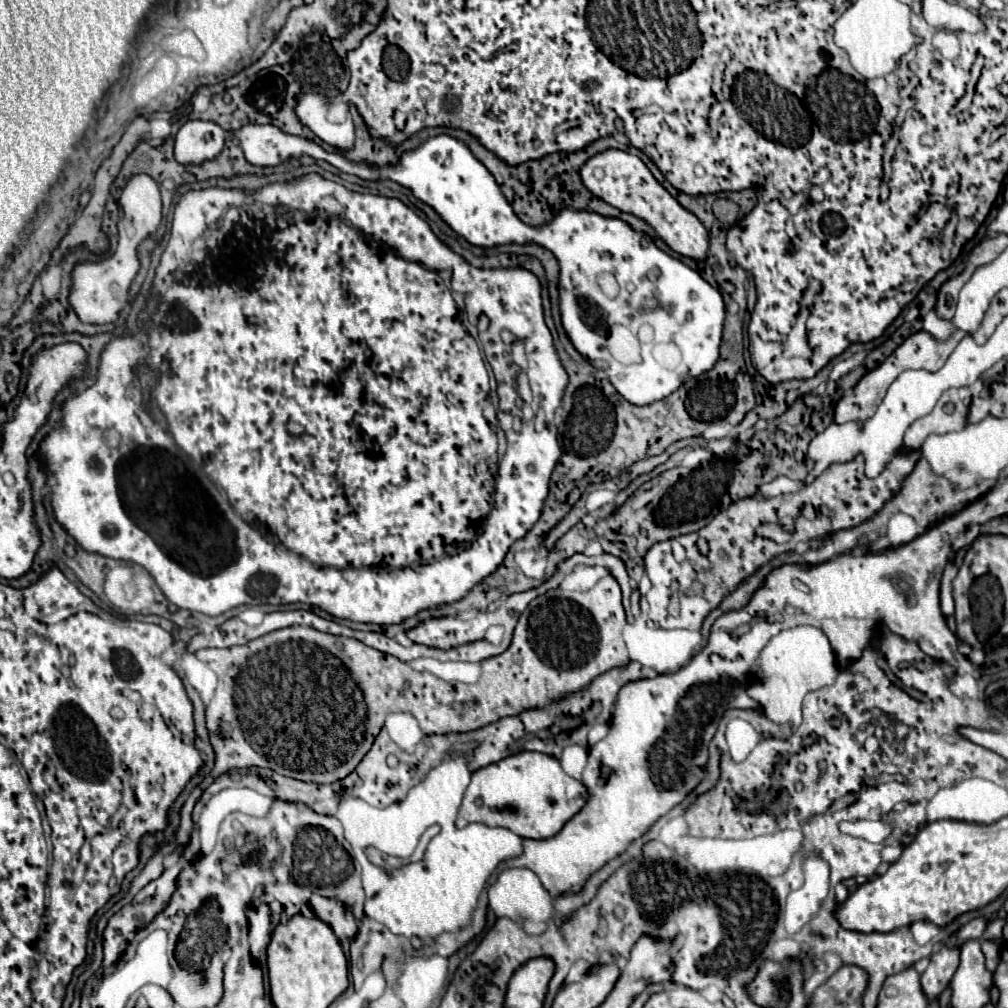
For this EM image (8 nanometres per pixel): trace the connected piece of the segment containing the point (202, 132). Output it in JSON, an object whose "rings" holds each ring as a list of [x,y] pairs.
{"rings":[[[191,120],[175,136],[175,160],[179,164],[203,164],[225,146],[225,132],[215,122]]]}

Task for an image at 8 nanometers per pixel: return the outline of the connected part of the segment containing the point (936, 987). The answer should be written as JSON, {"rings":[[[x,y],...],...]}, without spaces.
{"rings":[[[945,942],[939,946],[939,950],[935,950],[927,970],[921,976],[921,988],[929,1002],[939,998],[943,994],[943,990],[949,986],[949,982],[957,970],[957,964],[959,964],[959,948],[949,946]]]}

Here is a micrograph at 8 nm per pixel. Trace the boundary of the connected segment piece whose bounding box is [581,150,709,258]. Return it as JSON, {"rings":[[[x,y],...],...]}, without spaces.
{"rings":[[[623,150],[599,152],[585,162],[581,168],[581,178],[587,190],[597,198],[653,226],[655,232],[667,242],[667,246],[677,254],[689,258],[705,258],[705,246],[709,246],[709,234],[705,226],[695,218],[695,214],[685,210],[673,196],[667,194],[667,190],[653,178],[653,174],[637,156]]]}

